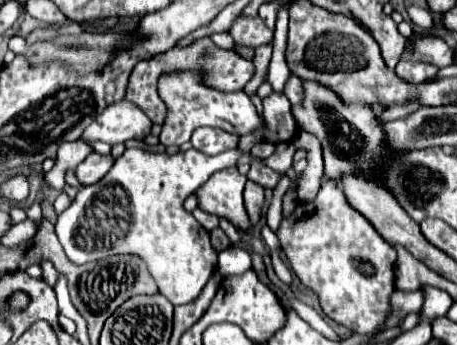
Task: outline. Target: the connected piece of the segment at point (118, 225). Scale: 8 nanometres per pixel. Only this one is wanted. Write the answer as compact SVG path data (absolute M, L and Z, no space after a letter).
M245 135L235 151L213 157L197 149L179 151L175 155L125 149L99 183L81 187L71 207L57 215L55 233L65 255L77 265L101 261L111 255L141 257L161 295L173 305L191 303L217 271L219 261L209 231L185 211L183 203L215 171L233 167L241 151L249 151L259 141L261 139L253 139L253 135Z

